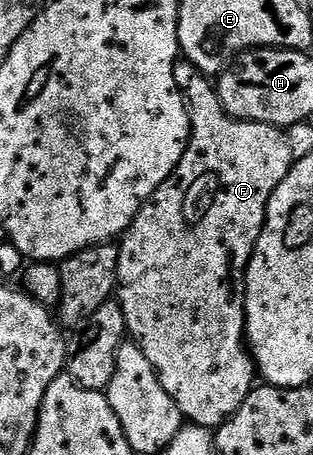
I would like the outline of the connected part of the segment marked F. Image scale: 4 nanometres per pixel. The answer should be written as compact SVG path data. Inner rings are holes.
M180 60L175 64L175 79L183 92L183 101L187 103L187 115L191 121L191 138L187 141L187 150L181 156L177 168L157 188L152 201L146 202L139 210L139 215L131 221L131 227L122 235L118 243L119 248L119 280L117 283L117 301L123 310L127 321L127 333L130 341L145 352L145 360L153 364L157 372L159 382L169 392L169 396L177 404L177 408L183 413L188 423L208 428L218 428L228 422L237 408L249 395L257 382L257 367L254 358L251 357L248 347L245 345L247 332L247 266L255 251L257 240L263 231L263 225L267 219L267 205L273 196L273 192L285 180L285 176L291 170L293 159L289 152L289 140L286 133L278 126L261 124L260 122L244 122L238 118L232 118L221 104L218 89L209 83L208 75L201 73L192 62Z

